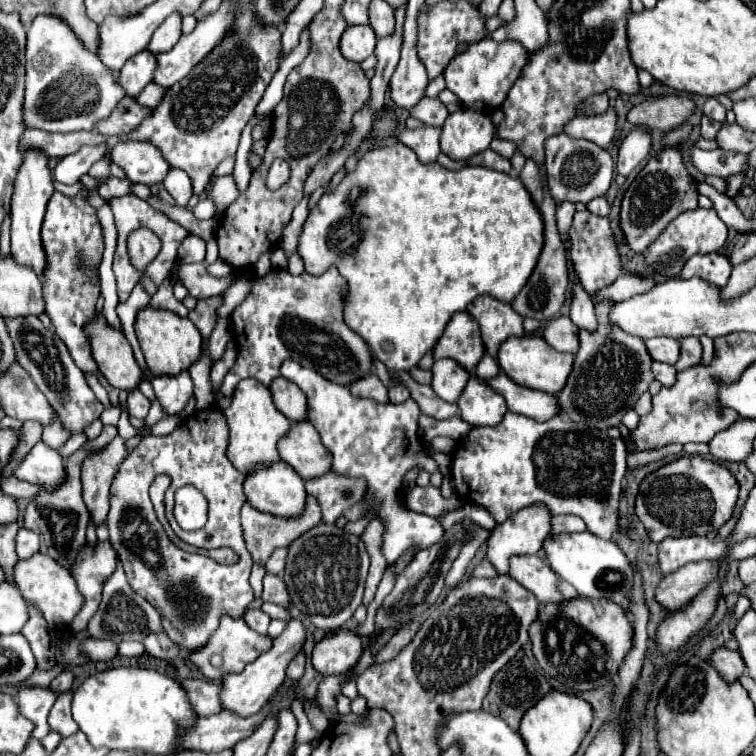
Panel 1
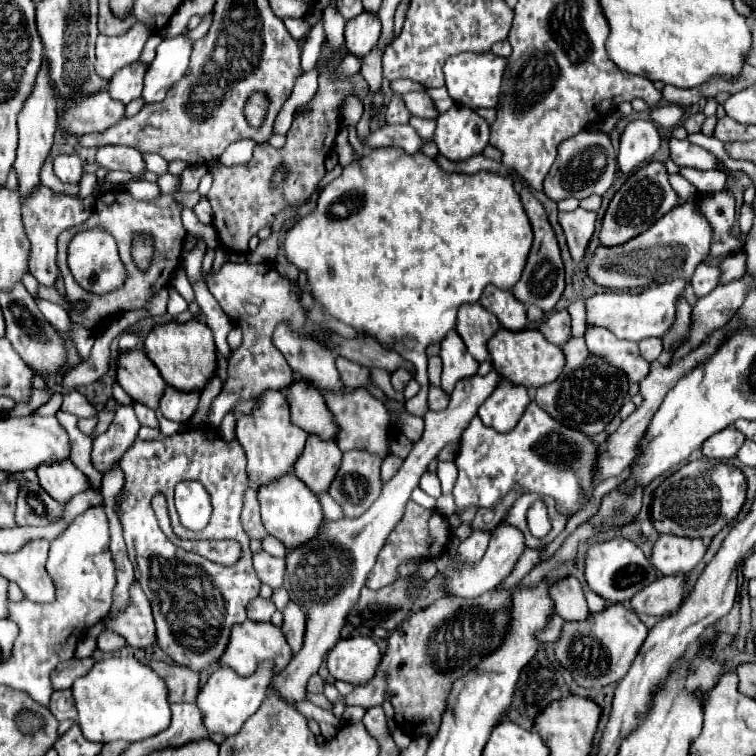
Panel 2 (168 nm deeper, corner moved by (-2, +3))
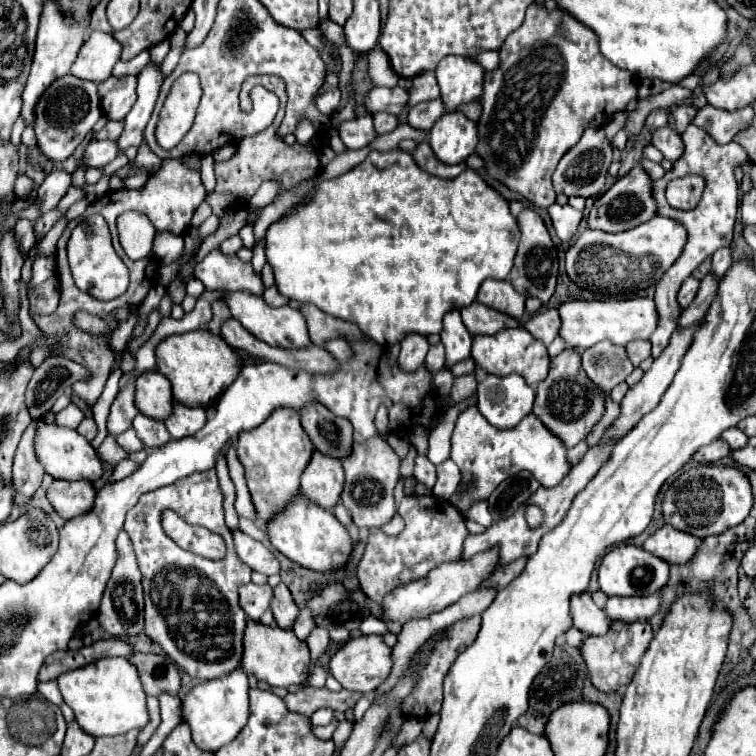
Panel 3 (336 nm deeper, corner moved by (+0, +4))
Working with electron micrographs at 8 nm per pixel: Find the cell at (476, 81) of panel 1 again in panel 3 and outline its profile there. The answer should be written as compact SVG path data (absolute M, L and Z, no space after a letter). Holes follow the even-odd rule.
M443 58L435 74L447 112L453 112L461 104L481 98L481 90L485 86L485 70L481 70L481 66L477 66L477 62L471 58Z

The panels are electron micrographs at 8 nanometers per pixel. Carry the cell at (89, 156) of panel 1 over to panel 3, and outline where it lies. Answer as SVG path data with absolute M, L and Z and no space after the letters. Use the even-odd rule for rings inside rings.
M55 170L51 172L43 184L37 188L37 200L41 202L41 208L55 208L59 200L65 196L65 192L71 186L71 174L65 170Z

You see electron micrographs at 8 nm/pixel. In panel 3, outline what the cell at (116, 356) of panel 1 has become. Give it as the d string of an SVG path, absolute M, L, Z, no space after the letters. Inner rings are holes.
M147 370L137 378L137 394L135 394L135 406L141 414L163 420L169 416L173 406L173 394L171 394L171 382L157 370Z

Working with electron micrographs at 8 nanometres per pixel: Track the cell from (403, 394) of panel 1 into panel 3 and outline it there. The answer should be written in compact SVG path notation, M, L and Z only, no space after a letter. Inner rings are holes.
M411 334L409 338L405 338L401 342L401 354L399 354L397 362L405 372L413 372L425 362L427 350L429 350L427 338L419 336L419 334Z

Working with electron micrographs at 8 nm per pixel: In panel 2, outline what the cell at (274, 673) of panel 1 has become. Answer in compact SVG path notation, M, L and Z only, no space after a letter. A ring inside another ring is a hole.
M259 663L255 675L249 677L241 677L229 667L221 667L213 671L213 675L207 679L205 687L197 695L197 707L203 713L205 729L209 733L221 733L225 737L239 733L243 723L261 707L267 695L267 685L271 683L271 671L273 671L273 663Z

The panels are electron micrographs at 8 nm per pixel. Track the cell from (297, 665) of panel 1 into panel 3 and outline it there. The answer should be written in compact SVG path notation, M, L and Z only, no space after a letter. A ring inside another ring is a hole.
M283 582L275 588L273 600L271 600L271 612L273 612L275 622L277 622L279 628L283 628L283 630L293 628L293 622L295 622L295 618L299 614L299 608L297 608L289 588Z

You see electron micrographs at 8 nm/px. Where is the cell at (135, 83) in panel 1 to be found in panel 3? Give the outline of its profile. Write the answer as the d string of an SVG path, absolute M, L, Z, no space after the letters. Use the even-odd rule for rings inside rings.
M111 76L99 84L101 108L111 120L123 120L135 102L137 76Z

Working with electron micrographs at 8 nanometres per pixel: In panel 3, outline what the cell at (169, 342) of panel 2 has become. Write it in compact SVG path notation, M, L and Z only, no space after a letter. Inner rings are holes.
M197 328L185 334L173 334L159 342L155 350L157 370L169 378L173 386L175 402L185 406L211 406L223 394L223 390L237 378L241 358L221 338L207 328Z

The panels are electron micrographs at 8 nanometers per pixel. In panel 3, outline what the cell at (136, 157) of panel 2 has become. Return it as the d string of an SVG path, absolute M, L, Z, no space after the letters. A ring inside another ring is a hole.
M91 140L85 146L83 160L85 160L85 166L89 166L89 168L103 168L111 160L115 160L119 156L119 152L121 150L113 140Z

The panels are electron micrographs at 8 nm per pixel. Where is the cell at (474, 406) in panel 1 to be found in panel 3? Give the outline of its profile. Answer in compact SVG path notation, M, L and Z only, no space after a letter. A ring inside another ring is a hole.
M517 374L493 376L479 382L477 408L495 428L507 430L517 426L533 408L535 390Z

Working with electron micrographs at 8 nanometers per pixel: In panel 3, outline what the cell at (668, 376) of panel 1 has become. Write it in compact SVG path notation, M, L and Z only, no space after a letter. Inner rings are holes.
M597 342L583 352L583 368L587 376L603 390L611 390L635 370L629 362L627 350L623 346L613 346L613 342Z

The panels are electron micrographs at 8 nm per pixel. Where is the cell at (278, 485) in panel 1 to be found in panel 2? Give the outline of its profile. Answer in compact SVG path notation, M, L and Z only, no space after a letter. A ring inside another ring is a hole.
M287 475L287 479L279 479L279 483L273 483L271 487L257 489L259 503L261 503L261 519L269 535L279 539L287 551L293 551L307 541L315 539L321 533L321 527L325 523L319 499L313 495L313 491L297 477Z

